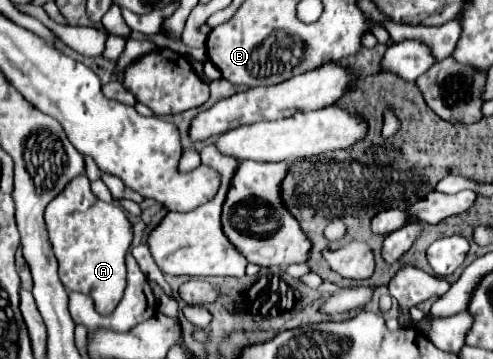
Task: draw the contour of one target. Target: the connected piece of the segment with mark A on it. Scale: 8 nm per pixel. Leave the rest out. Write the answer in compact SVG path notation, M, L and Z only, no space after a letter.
M86 176L72 180L68 188L44 212L48 234L58 258L58 274L66 290L86 294L94 300L98 314L110 314L126 288L126 266L124 258L132 244L132 224L126 218L124 210L114 202L98 200Z

